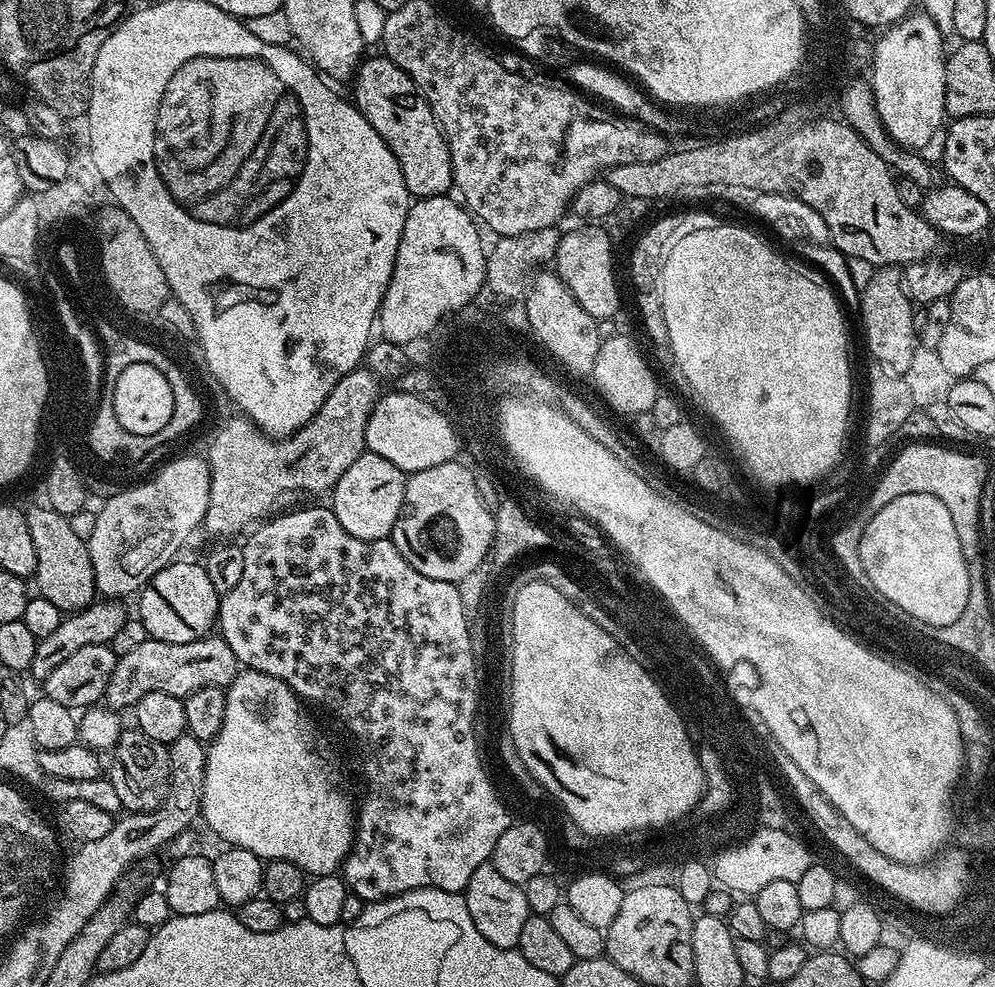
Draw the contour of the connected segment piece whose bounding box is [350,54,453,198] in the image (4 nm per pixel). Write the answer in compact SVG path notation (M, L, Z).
M383 54L370 56L361 59L356 69L350 84L351 99L394 154L409 197L445 195L453 187L452 159L432 107L424 101L416 83L395 62Z

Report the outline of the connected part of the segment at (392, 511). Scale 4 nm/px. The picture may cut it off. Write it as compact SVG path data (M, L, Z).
M364 451L330 493L332 513L342 522L342 526L354 538L363 540L387 540L391 537L394 526L404 511L404 485L406 474L394 462L386 462L378 454Z

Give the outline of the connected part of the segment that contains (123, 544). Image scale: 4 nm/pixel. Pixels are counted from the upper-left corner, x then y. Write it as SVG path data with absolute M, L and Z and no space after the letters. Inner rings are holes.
M200 460L173 462L172 468L160 469L158 478L152 480L152 484L142 482L132 489L107 497L96 512L94 530L86 537L90 562L96 575L97 593L104 598L124 598L120 596L139 593L154 578L154 574L158 574L158 570L177 559L176 551L191 538L195 528L203 525L206 514L204 500L210 500L210 479Z

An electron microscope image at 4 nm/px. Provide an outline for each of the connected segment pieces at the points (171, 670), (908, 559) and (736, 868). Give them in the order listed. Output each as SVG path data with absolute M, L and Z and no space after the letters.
M209 634L185 644L149 638L117 659L114 674L110 674L110 682L104 691L104 700L107 707L113 710L125 710L124 708L131 709L135 706L142 694L154 694L154 690L183 698L206 686L227 689L237 671L234 650L226 646L224 637L219 634Z
M926 493L902 494L902 498L894 498L894 502L873 511L861 536L860 554L866 572L876 580L877 587L885 595L905 604L913 614L949 624L966 610L966 598L970 593L969 561L963 558L957 531L954 530L954 518L950 518L950 510L946 510L938 498Z
M791 831L785 834L784 837L780 832L764 832L752 839L752 844L748 844L745 848L739 848L736 852L724 853L724 861L719 864L717 872L720 878L716 881L721 889L727 889L732 894L737 894L744 898L755 898L758 890L762 890L762 886L766 886L770 882L782 882L783 880L798 881L805 874L808 867L814 863L814 857L808 853L808 848L802 841L794 841L794 836Z

